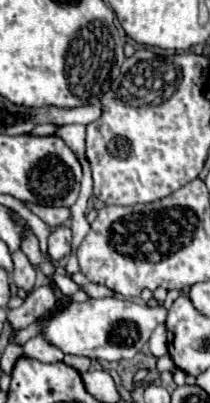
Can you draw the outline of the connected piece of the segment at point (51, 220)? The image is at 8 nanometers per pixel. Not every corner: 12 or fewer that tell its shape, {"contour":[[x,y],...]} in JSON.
{"contour":[[24,203],[48,227],[58,227],[70,217],[66,207]]}

